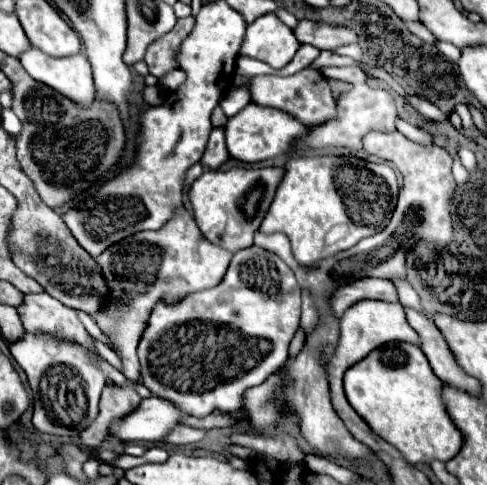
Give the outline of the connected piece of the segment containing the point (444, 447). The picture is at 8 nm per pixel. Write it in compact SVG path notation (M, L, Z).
M388 342L376 350L372 350L364 360L356 362L344 374L344 392L350 406L368 422L368 426L392 444L410 464L430 464L432 460L448 462L462 448L462 434L454 428L450 416L446 414L442 396L440 396L440 380L432 372L426 356L416 344L406 342Z

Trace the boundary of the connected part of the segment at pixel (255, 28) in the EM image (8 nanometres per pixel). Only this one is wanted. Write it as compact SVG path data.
M266 14L252 22L246 30L240 56L266 62L274 70L284 68L300 48L294 32L274 14Z

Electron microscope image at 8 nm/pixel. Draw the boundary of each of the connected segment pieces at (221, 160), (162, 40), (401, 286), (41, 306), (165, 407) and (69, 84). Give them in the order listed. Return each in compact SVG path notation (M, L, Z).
M214 128L210 134L210 140L206 144L206 152L200 160L202 166L210 168L210 170L218 170L220 166L224 166L228 162L228 152L226 152L226 142L224 142L224 130L222 128Z
M193 16L178 20L176 26L166 36L160 36L158 40L154 40L154 44L150 44L150 48L146 50L144 62L148 64L148 70L152 76L160 78L164 72L176 68L176 60L174 60L176 48L190 34L195 21Z
M392 278L392 282L398 288L398 300L400 300L400 304L406 304L406 306L412 306L416 310L422 310L420 302L418 302L418 294L412 290L412 286L404 278Z
M46 292L26 294L22 304L16 310L22 320L24 330L28 330L32 334L50 332L50 334L62 336L66 340L78 342L96 354L94 344L92 344L92 336L80 324L76 310L64 306L62 302L58 302L50 294L46 294Z
M152 396L142 400L130 416L114 420L114 424L110 424L110 436L120 442L158 442L178 424L180 416L184 416L184 412L174 404Z
M30 46L26 52L22 52L22 56L18 56L18 60L34 80L48 84L56 92L80 102L82 106L92 104L92 68L84 54L54 58L44 54L40 48Z

